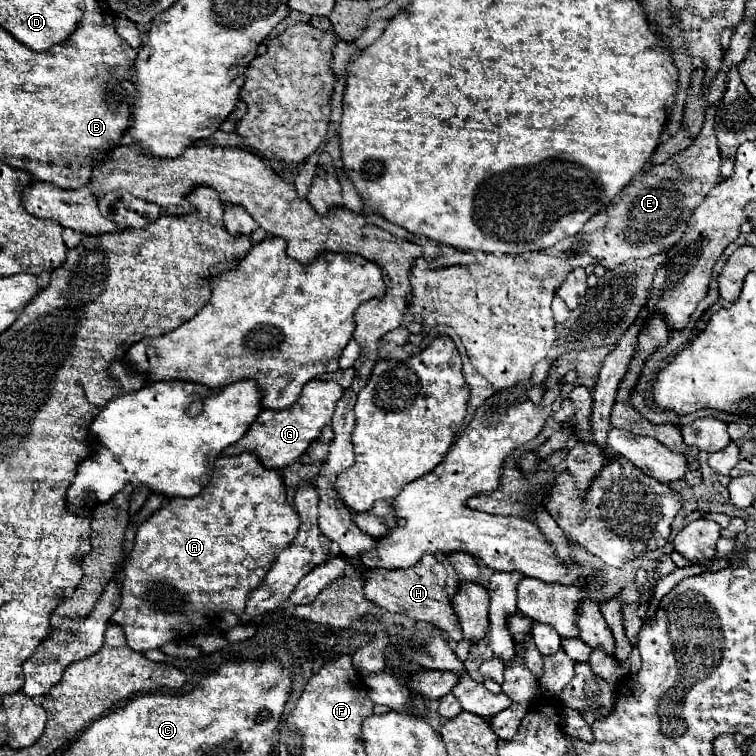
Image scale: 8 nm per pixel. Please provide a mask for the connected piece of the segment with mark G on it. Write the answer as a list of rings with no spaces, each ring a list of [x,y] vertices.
[[[318,378],[310,380],[306,388],[302,388],[296,406],[280,412],[262,410],[256,422],[252,422],[252,426],[248,428],[248,432],[236,444],[230,444],[224,450],[224,454],[238,456],[242,452],[254,452],[264,464],[264,468],[272,468],[272,470],[282,470],[284,466],[294,464],[302,456],[302,452],[306,452],[308,446],[322,434],[322,428],[330,426],[336,402],[342,398],[342,394],[344,390],[336,382],[326,382]]]

